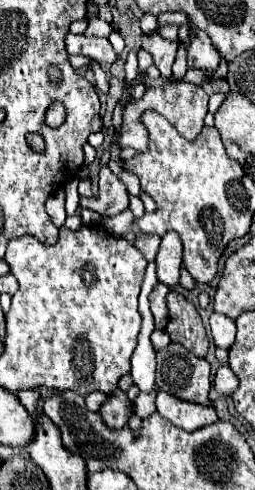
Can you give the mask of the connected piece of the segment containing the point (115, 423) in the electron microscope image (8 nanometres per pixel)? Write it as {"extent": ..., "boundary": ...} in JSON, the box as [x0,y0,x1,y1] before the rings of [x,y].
{"extent":[99,389,133,429],"boundary":[[[113,389],[113,393],[109,393],[103,401],[99,415],[105,421],[105,427],[123,429],[129,425],[129,417],[133,415],[133,403],[125,395],[125,391]]]}

